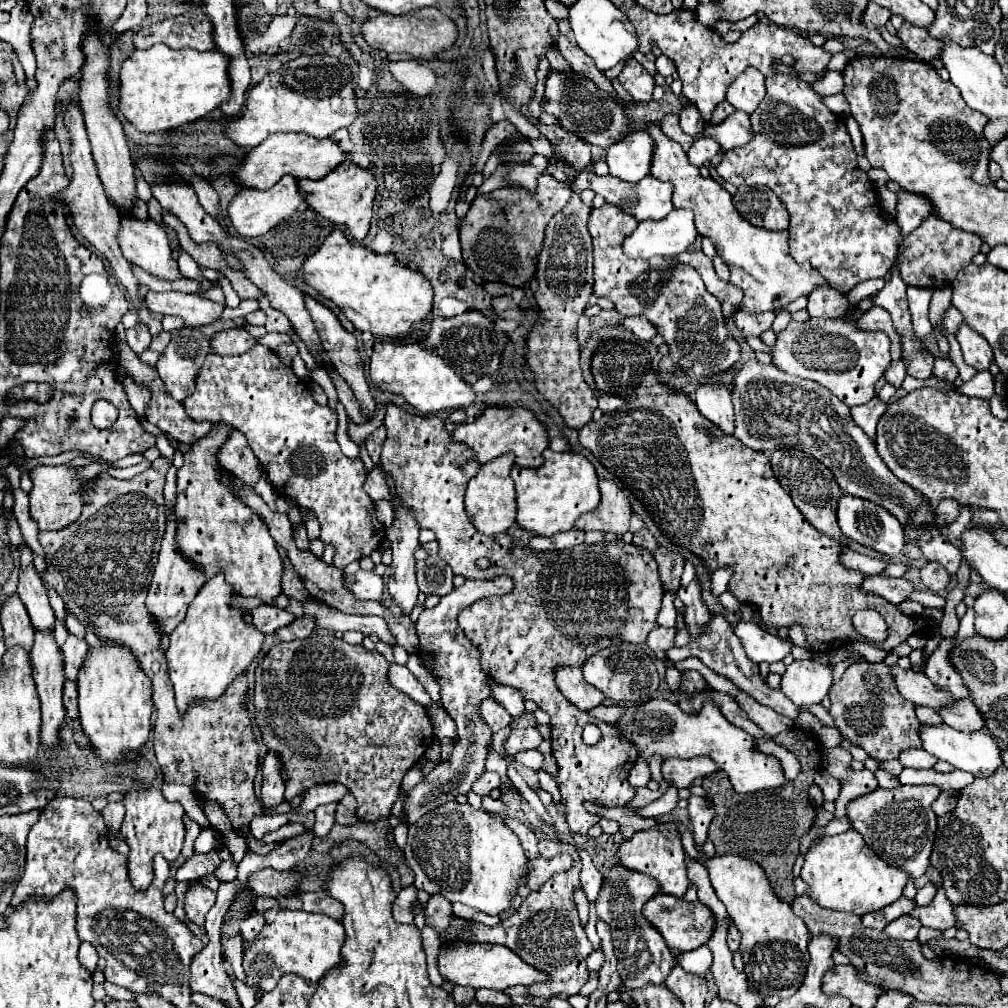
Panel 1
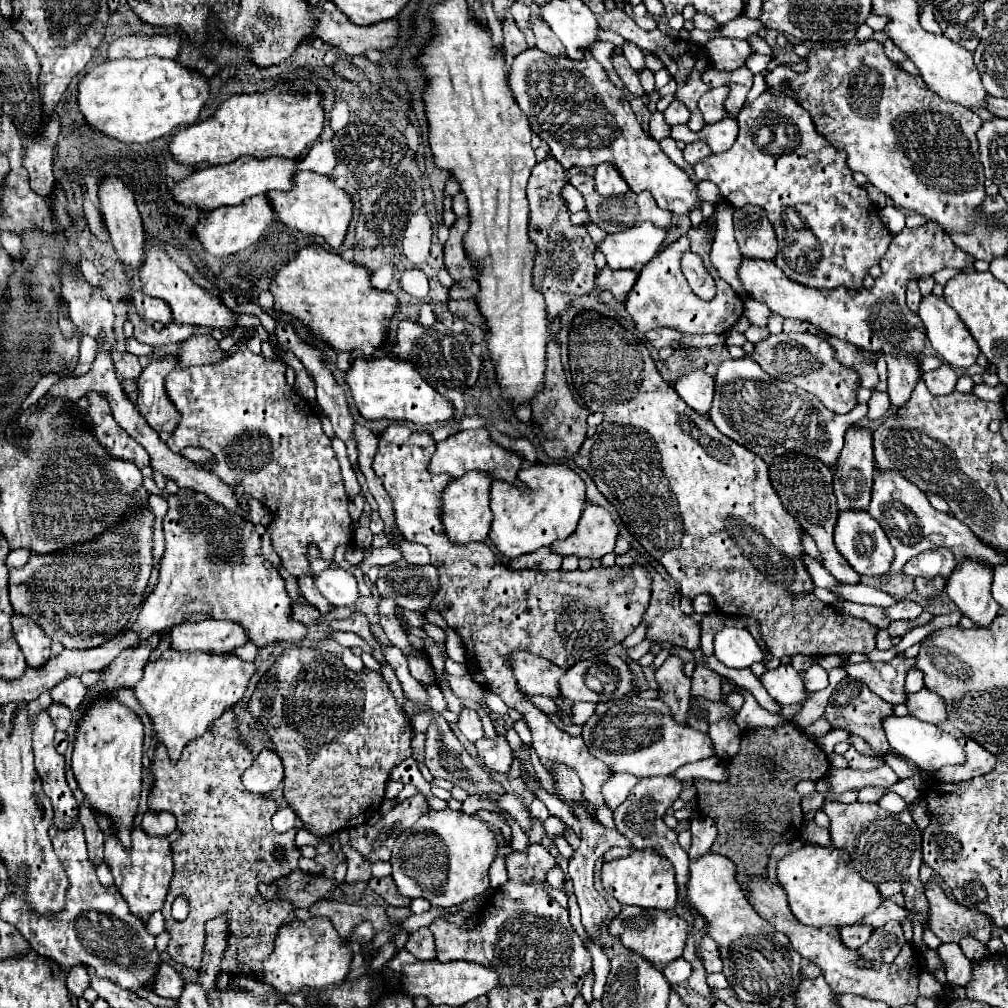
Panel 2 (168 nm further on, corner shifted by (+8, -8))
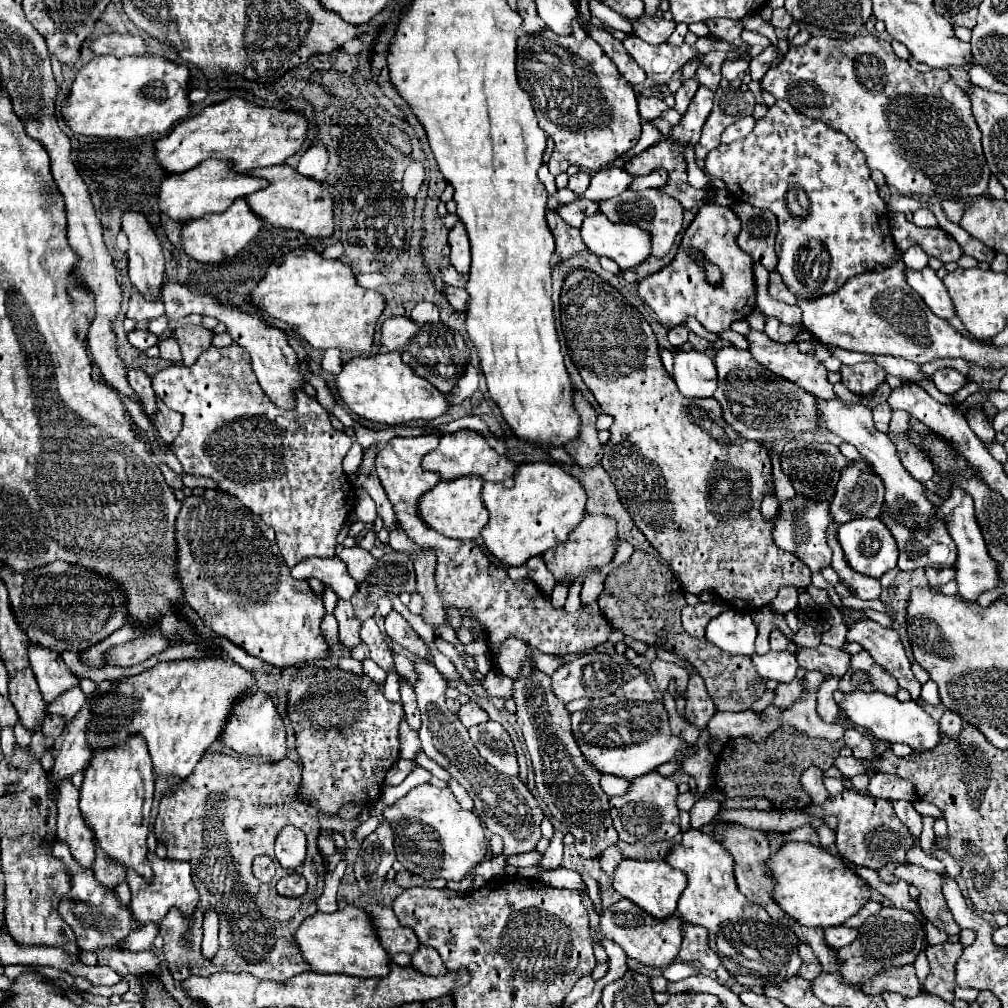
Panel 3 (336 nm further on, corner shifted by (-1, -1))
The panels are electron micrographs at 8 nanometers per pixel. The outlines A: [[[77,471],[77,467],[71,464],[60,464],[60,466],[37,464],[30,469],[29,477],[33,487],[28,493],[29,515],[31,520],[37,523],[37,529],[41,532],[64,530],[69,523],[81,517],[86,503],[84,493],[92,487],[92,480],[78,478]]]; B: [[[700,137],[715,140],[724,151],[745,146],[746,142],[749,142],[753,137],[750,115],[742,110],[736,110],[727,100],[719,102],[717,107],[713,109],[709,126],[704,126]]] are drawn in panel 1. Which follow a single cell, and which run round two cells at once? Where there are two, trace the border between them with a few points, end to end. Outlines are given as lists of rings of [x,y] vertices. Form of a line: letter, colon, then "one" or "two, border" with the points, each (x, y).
A: one
B: two, border (735, 109), (719, 122), (710, 124)

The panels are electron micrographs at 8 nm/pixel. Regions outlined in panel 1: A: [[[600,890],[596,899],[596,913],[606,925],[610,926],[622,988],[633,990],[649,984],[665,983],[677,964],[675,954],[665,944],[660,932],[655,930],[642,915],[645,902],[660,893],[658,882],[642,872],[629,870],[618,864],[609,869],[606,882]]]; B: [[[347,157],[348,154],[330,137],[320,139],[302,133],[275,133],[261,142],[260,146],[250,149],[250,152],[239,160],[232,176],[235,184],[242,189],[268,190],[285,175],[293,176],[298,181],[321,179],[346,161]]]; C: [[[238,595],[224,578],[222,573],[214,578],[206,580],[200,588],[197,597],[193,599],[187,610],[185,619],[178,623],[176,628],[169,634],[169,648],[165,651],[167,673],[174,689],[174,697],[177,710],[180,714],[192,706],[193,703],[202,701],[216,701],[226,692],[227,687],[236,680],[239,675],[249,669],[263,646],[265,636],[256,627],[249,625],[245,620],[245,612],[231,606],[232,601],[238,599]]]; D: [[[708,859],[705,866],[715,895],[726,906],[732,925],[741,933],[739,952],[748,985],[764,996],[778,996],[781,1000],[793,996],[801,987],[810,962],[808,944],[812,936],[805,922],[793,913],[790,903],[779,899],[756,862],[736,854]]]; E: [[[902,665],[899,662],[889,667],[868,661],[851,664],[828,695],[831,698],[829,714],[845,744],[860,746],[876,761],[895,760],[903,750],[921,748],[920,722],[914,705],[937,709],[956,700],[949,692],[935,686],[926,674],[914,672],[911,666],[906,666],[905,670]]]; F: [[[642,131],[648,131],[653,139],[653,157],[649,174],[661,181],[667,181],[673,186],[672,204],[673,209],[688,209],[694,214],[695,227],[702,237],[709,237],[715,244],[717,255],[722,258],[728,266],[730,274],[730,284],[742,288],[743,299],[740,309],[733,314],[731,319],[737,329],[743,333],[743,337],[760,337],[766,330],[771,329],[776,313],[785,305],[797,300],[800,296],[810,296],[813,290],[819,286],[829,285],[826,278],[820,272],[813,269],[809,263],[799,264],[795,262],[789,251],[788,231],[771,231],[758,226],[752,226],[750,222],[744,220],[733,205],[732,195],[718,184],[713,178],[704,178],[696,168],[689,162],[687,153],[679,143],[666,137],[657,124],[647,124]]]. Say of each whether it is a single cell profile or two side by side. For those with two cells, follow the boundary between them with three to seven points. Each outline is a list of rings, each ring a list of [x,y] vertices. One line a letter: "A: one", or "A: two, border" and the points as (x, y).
A: one
B: one
C: one
D: one
E: two, border (890, 667), (890, 677), (896, 689), (902, 697), (913, 705)
F: two, border (739, 309), (751, 313), (768, 310), (776, 312)

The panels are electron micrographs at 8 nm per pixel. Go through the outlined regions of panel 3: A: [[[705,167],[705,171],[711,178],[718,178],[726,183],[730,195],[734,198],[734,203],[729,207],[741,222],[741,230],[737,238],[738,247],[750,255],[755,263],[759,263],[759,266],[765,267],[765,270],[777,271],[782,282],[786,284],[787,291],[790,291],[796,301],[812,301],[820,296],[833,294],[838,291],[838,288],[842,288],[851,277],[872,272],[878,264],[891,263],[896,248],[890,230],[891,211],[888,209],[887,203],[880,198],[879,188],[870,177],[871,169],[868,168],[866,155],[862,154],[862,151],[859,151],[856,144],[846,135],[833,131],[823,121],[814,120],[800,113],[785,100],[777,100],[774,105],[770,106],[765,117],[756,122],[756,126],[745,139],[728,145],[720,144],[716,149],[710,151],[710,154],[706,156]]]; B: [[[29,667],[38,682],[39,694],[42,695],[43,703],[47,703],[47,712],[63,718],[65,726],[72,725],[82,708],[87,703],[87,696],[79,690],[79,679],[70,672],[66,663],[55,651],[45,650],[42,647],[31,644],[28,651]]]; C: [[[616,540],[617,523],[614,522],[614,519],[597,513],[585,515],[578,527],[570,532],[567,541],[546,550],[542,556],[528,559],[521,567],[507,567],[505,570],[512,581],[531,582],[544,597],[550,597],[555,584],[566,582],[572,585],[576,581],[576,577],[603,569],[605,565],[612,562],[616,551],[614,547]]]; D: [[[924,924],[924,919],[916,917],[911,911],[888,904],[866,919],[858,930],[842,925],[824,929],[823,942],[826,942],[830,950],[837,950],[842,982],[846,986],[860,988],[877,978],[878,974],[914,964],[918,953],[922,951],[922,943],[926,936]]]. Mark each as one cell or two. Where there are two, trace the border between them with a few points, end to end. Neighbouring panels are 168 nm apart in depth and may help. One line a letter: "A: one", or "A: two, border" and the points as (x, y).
A: two, border (734, 200), (769, 210), (776, 219), (775, 270)
B: two, border (78, 686), (76, 685), (66, 690), (47, 704)
C: two, border (542, 556), (542, 562), (555, 583)
D: two, border (857, 930), (855, 937), (848, 944), (841, 946), (837, 950)

